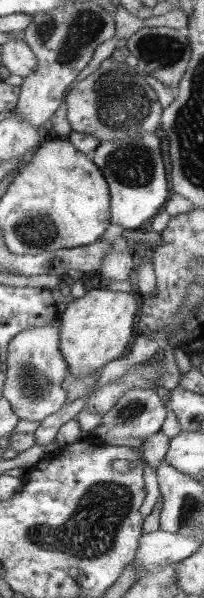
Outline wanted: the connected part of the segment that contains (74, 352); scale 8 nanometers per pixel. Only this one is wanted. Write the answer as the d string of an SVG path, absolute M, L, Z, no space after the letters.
M103 284L67 305L59 320L59 350L69 365L69 374L87 375L102 370L107 362L127 352L136 335L140 299L132 291L113 291Z

